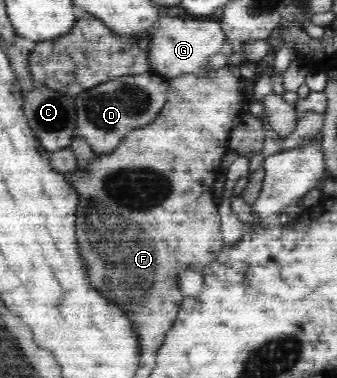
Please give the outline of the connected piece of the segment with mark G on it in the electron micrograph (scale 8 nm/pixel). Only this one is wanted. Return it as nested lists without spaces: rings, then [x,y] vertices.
[[[165,17],[163,21],[158,21],[154,35],[149,36],[150,72],[162,76],[165,80],[185,73],[201,73],[207,57],[215,55],[225,42],[224,31],[217,21]]]

